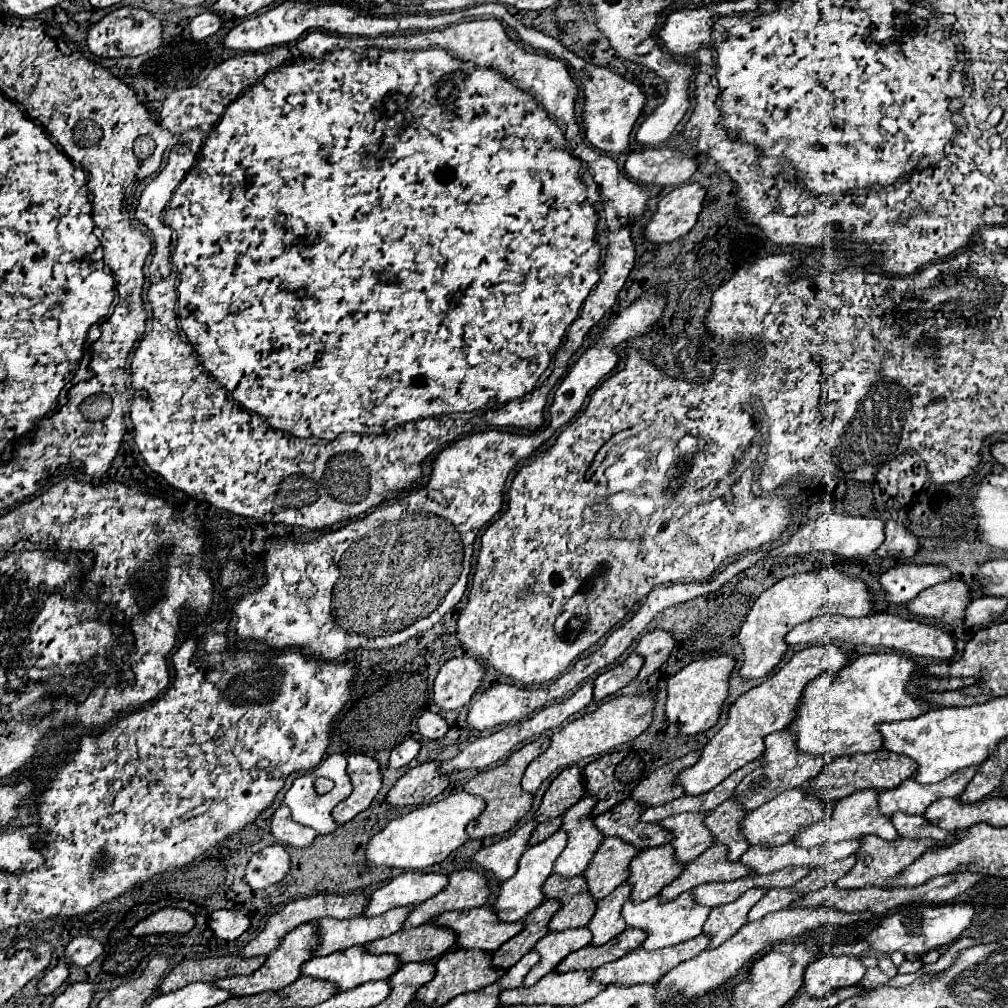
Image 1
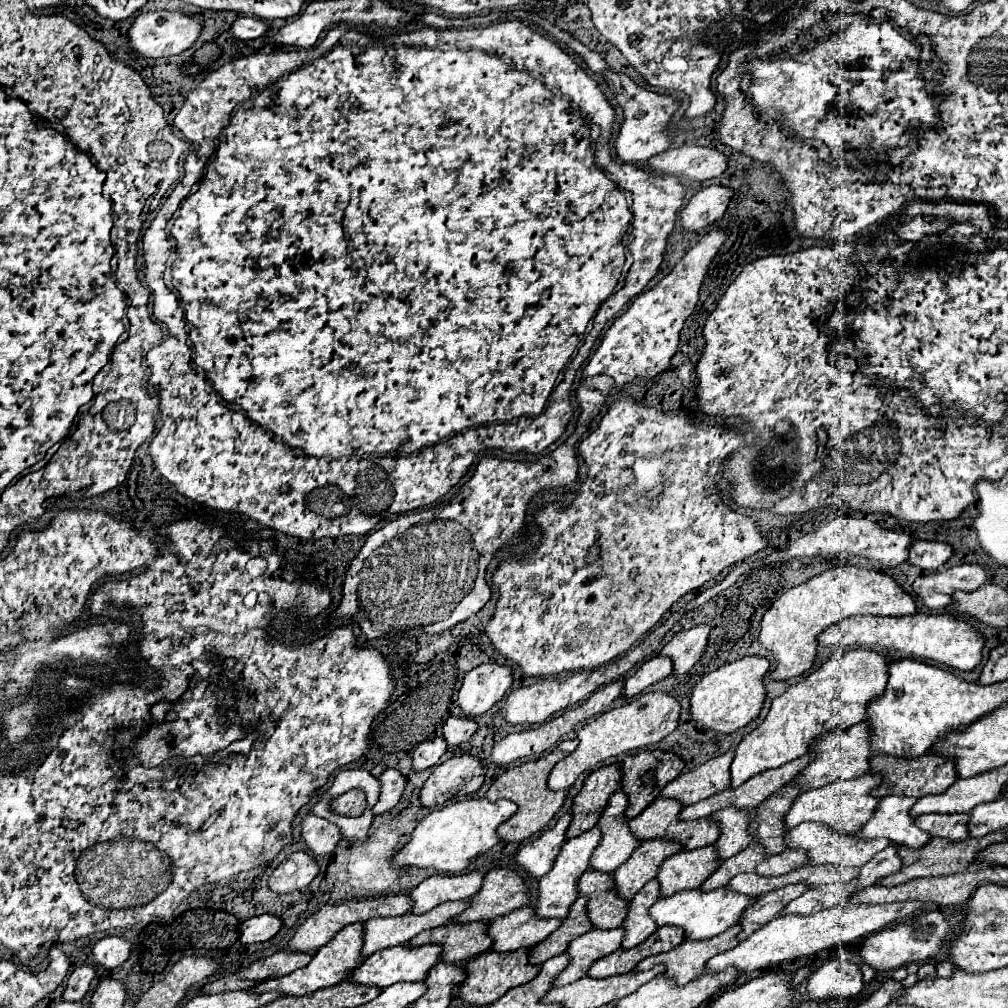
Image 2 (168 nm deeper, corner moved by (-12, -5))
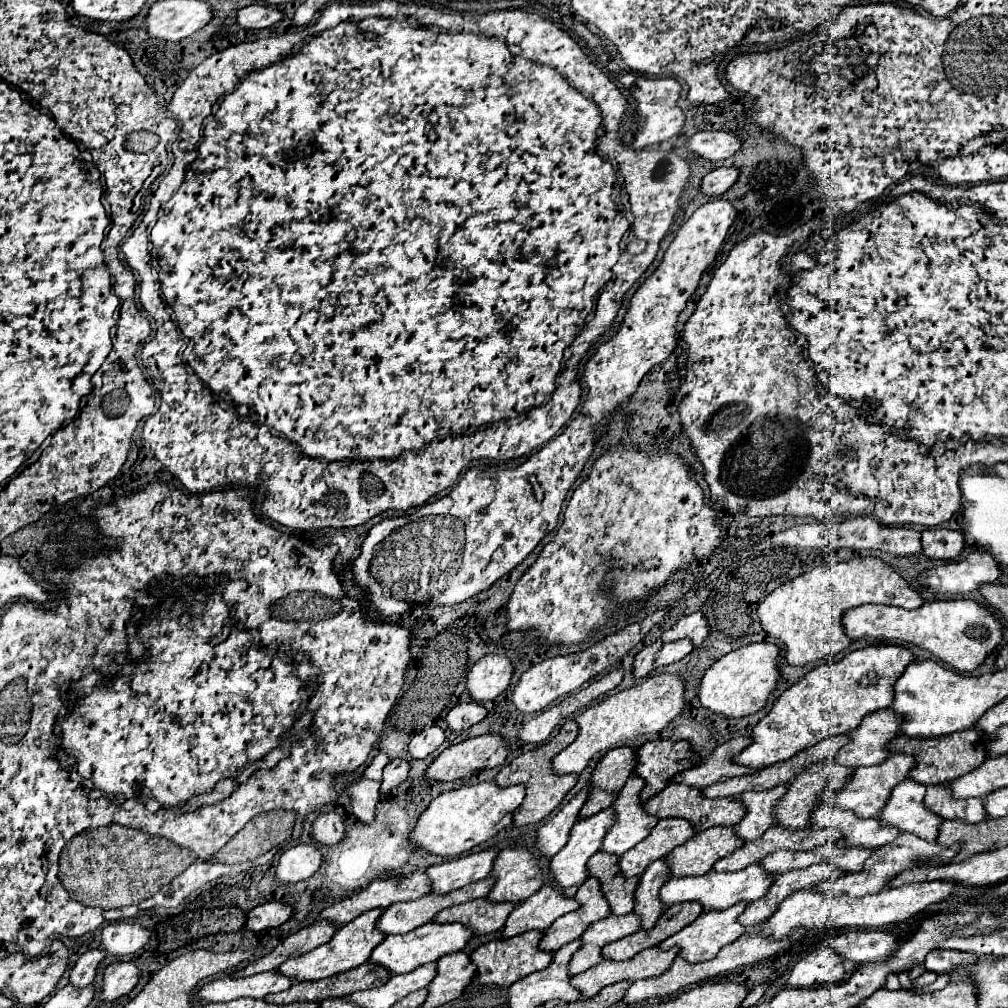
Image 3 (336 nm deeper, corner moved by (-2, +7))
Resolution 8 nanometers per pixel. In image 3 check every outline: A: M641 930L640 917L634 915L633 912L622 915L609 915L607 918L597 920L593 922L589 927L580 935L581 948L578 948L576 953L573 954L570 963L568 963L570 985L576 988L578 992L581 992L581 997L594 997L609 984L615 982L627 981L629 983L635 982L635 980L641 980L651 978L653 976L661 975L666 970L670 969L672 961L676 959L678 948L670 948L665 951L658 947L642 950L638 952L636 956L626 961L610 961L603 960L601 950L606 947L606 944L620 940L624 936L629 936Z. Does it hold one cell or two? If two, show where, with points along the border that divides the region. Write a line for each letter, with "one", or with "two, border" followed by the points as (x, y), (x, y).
A: two, border (603, 960), (587, 969), (571, 976)

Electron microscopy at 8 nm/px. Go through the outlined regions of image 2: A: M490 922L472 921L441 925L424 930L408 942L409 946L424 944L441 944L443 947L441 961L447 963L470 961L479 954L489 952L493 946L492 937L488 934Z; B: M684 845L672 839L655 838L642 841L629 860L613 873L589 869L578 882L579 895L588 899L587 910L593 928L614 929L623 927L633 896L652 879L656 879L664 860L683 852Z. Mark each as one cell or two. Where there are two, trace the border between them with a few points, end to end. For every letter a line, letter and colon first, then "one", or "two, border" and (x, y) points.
A: one
B: two, border (613, 873), (613, 881), (617, 891), (630, 900)

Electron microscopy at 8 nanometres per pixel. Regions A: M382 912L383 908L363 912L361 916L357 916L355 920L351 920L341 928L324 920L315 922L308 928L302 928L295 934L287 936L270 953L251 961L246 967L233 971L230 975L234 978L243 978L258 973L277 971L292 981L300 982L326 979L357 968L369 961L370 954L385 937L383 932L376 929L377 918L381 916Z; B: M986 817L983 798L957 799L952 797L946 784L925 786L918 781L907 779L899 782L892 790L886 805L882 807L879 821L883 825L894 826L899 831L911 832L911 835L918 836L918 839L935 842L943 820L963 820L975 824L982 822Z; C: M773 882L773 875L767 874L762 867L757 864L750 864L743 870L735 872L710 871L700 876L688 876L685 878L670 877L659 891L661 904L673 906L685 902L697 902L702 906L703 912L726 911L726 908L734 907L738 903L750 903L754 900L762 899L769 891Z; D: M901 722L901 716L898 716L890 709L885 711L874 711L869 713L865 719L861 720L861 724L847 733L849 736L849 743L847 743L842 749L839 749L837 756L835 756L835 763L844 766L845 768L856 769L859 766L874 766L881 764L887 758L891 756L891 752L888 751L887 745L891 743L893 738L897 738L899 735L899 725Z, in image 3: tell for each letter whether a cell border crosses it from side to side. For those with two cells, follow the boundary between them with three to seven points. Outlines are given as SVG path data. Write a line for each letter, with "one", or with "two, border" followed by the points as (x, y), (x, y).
A: two, border (338, 928), (328, 940), (304, 953), (288, 958), (277, 970)
B: two, border (927, 786), (922, 802), (943, 819)
C: one
D: one

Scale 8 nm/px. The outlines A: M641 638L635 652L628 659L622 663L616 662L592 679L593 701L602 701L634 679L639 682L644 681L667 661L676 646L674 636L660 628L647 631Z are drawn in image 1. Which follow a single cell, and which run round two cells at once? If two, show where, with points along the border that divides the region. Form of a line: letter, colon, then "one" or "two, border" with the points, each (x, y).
A: two, border (635, 651), (642, 659), (635, 678)

